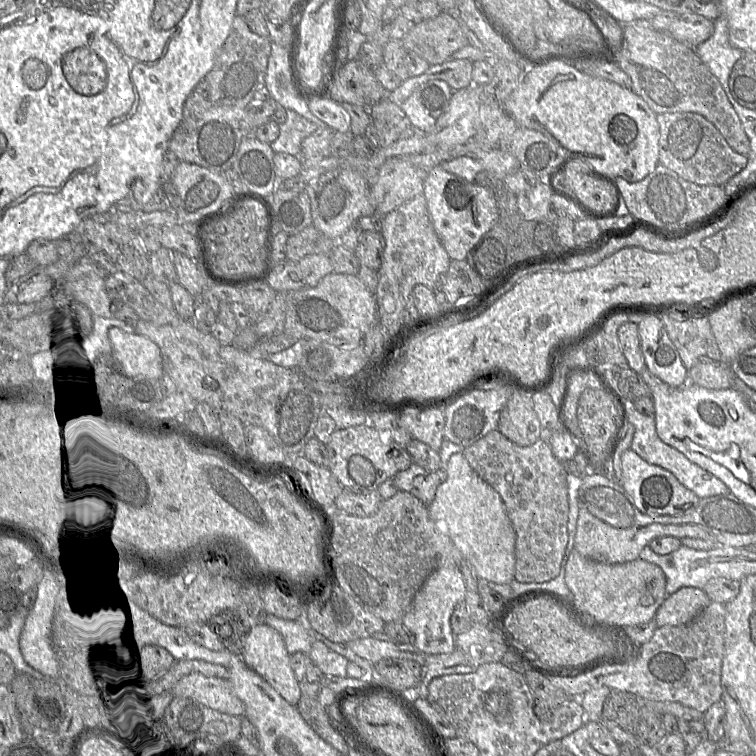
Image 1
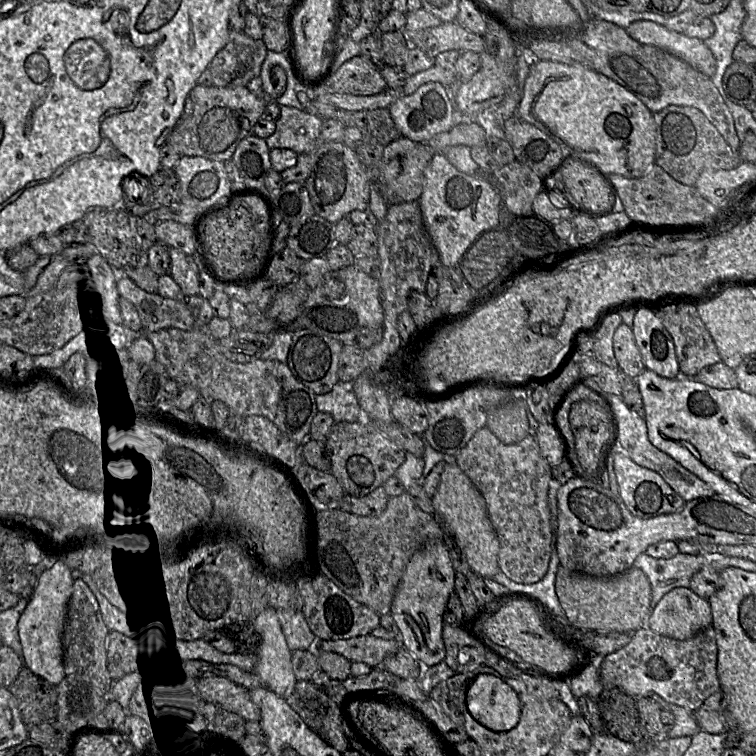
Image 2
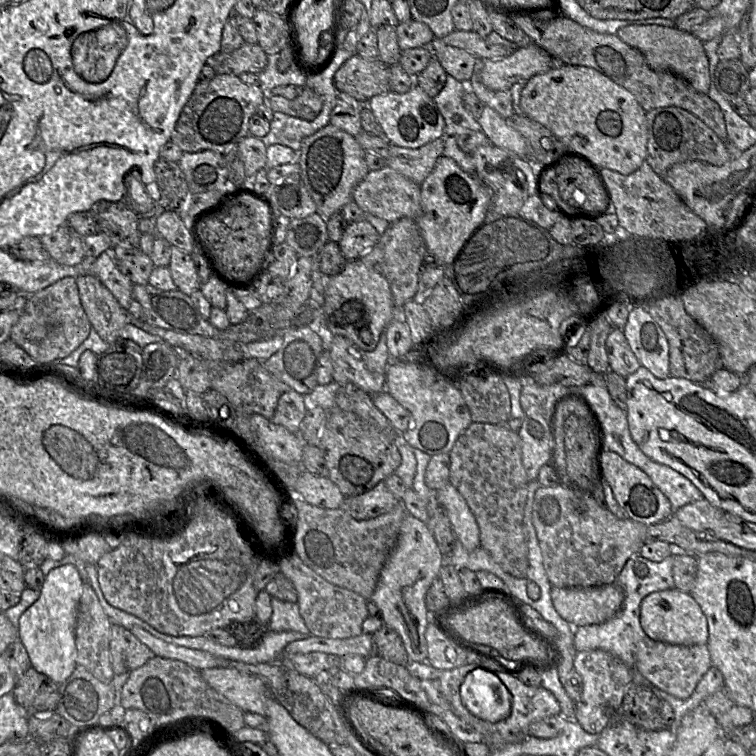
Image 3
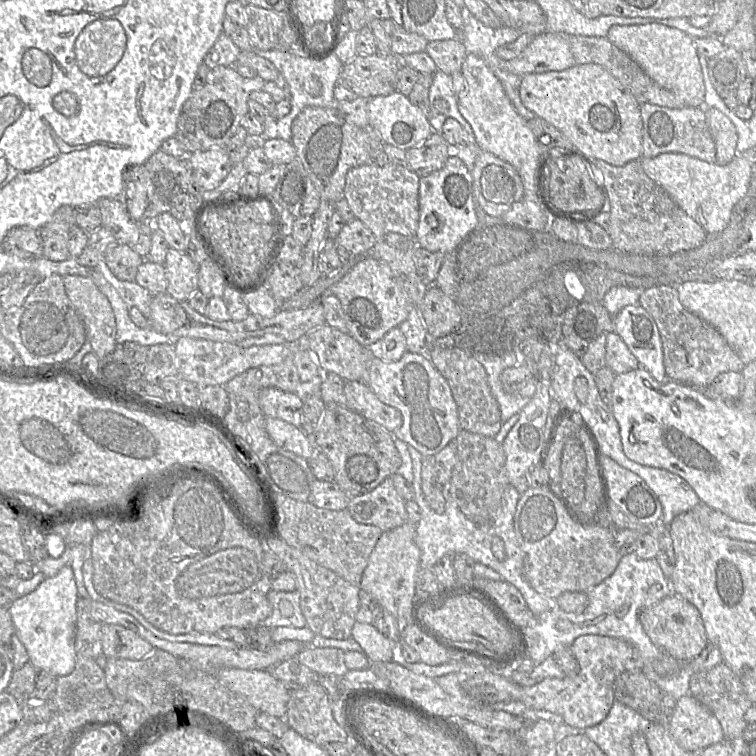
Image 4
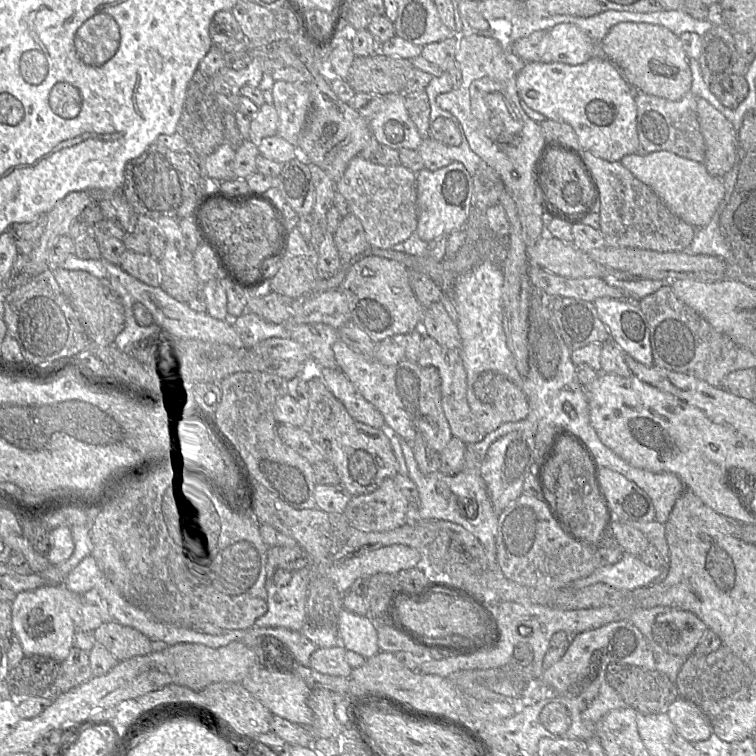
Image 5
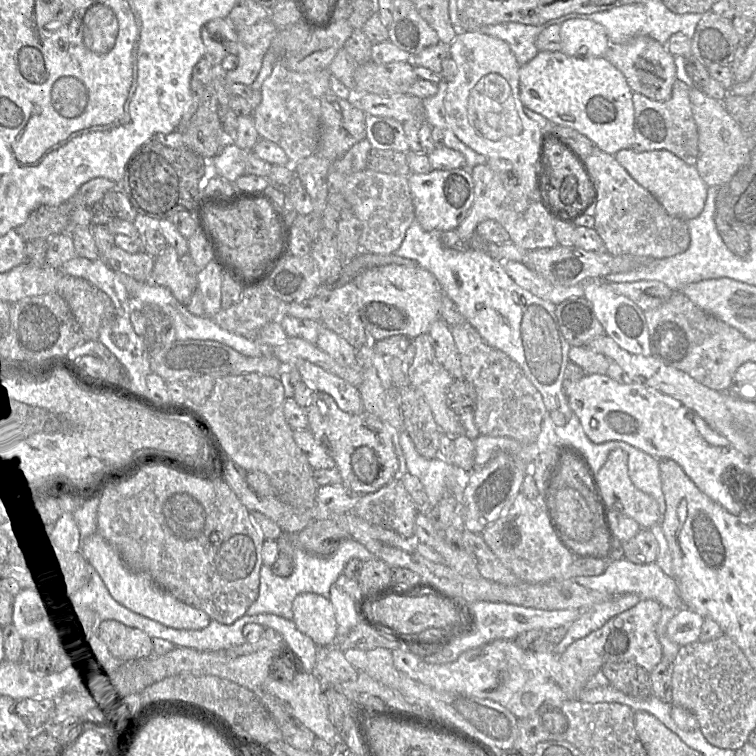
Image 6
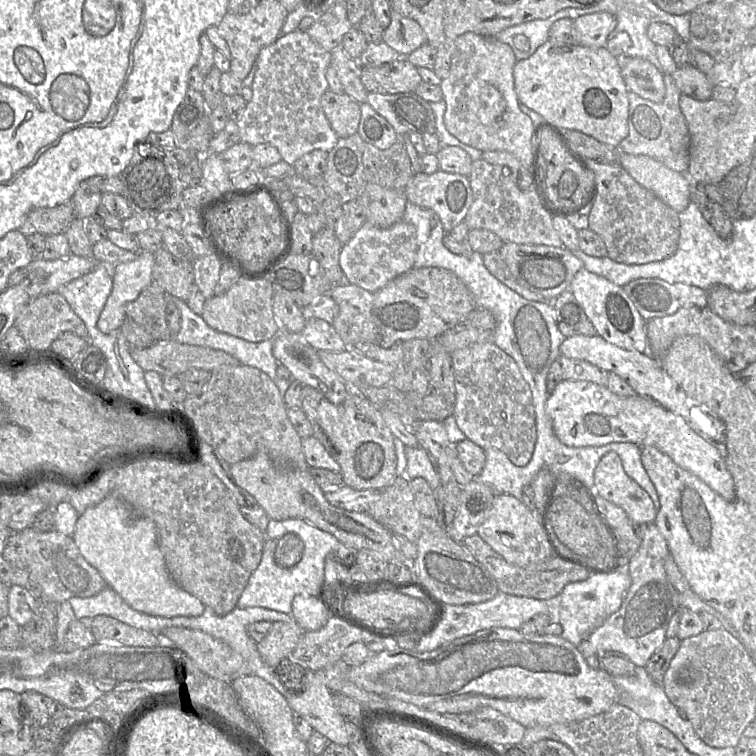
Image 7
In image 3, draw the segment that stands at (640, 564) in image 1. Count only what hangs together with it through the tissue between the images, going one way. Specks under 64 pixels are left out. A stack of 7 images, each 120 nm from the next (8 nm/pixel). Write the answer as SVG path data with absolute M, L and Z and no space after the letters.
M616 582L591 588L551 589L552 603L558 614L573 627L601 624L621 608L624 591Z

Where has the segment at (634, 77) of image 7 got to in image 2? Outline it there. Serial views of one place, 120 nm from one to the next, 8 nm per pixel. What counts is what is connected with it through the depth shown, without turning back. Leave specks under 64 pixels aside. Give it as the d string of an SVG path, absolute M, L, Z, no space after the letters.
M646 20L632 22L625 30L635 41L663 49L708 77L715 73L715 58L703 40L668 30L663 25Z

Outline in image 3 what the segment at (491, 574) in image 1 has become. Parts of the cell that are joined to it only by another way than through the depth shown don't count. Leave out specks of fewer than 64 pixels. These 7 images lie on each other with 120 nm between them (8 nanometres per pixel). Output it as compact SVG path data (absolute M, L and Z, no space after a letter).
M448 483L437 491L439 502L444 506L457 539L469 551L481 546L480 531L476 518L458 490Z

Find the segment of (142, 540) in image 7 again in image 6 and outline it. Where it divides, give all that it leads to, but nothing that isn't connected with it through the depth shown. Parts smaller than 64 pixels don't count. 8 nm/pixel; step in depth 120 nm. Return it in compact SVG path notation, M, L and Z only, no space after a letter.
M96 532L82 541L81 554L98 573L110 595L127 609L175 629L201 630L209 625L211 618L204 611L178 600L173 595L159 587L147 574L130 569L124 563L116 549L99 533Z

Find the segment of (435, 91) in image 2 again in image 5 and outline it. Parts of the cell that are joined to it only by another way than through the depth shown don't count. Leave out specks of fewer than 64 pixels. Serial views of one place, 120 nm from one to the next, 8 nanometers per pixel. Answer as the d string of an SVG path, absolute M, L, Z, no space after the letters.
M403 93L385 96L384 107L369 121L372 136L392 149L418 150L422 143L416 125L405 107Z

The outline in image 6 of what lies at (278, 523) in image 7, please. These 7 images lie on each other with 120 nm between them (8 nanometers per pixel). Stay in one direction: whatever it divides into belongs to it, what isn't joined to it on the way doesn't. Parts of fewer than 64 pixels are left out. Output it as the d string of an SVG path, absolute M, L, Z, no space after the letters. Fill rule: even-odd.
M283 534L277 541L278 556L271 567L263 563L260 569L259 591L256 600L249 606L246 615L262 613L274 614L288 620L293 620L292 602L301 593L315 593L330 598L330 588L343 573L350 559L357 558L367 561L375 556L361 543L352 538L342 540L329 556L319 556L293 545L291 535ZM278 573L278 576L276 575ZM280 573L283 576L280 577Z

